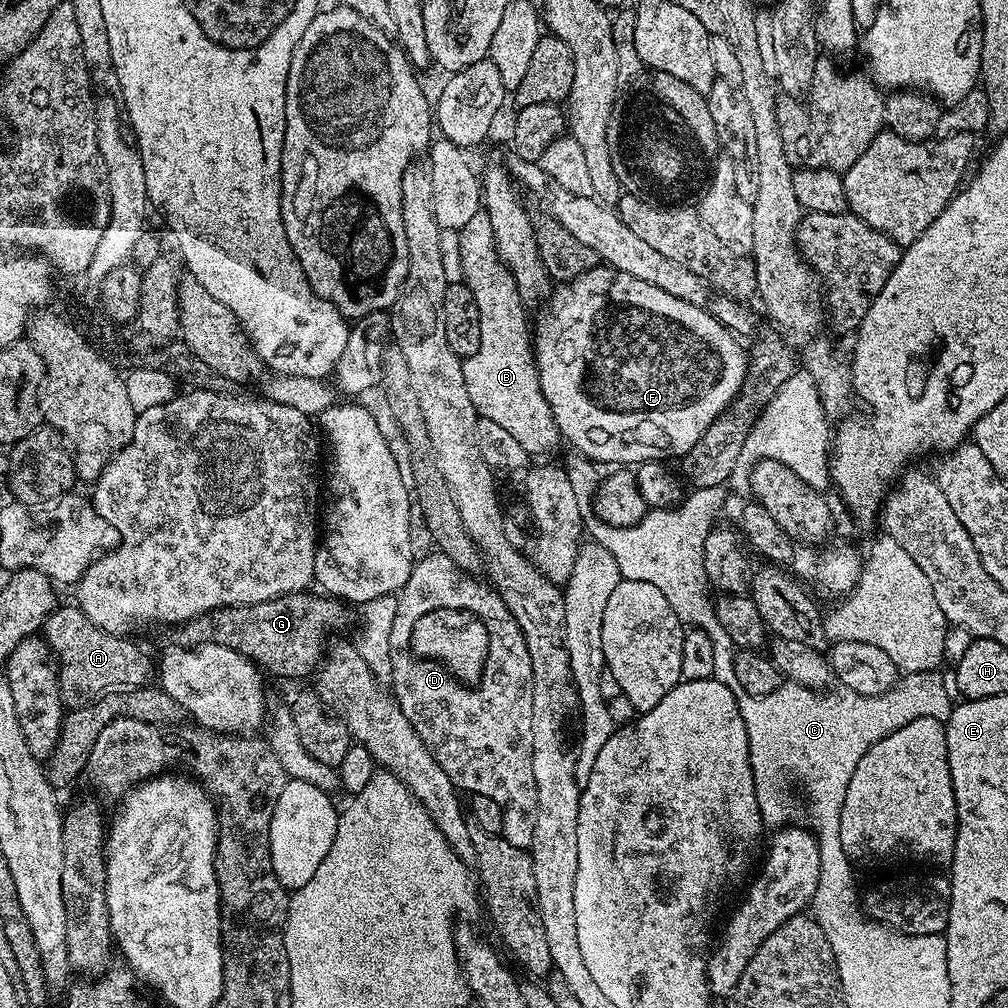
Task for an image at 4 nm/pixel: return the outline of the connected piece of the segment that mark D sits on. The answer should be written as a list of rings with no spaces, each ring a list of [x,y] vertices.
[[[432,550],[429,556],[424,556],[415,561],[412,573],[404,587],[396,596],[396,613],[394,614],[394,626],[390,626],[390,666],[392,674],[390,677],[390,691],[396,697],[402,714],[414,726],[418,738],[430,750],[430,754],[446,770],[446,774],[452,783],[456,785],[461,793],[477,796],[486,794],[486,798],[494,798],[498,806],[502,806],[504,815],[504,831],[502,833],[510,846],[531,849],[534,842],[534,829],[538,823],[538,790],[534,782],[534,682],[532,681],[532,667],[530,666],[530,650],[526,650],[526,638],[518,626],[518,622],[510,614],[502,597],[496,593],[495,588],[489,586],[483,579],[477,578],[471,572],[464,572],[439,550]]]

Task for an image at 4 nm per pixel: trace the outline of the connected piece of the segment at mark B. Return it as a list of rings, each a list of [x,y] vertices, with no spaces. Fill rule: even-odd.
[[[501,259],[461,260],[461,270],[462,282],[474,294],[481,323],[478,349],[462,362],[466,390],[477,415],[505,427],[531,457],[550,454],[562,437],[538,382],[530,322],[513,274]]]

